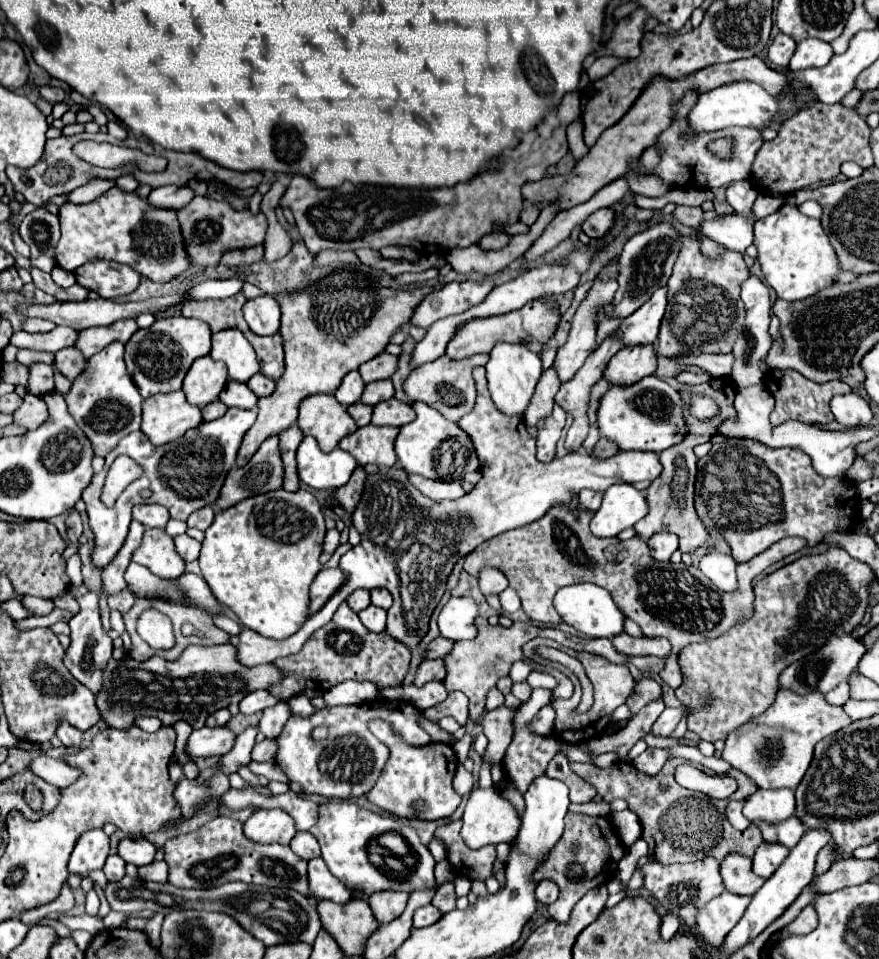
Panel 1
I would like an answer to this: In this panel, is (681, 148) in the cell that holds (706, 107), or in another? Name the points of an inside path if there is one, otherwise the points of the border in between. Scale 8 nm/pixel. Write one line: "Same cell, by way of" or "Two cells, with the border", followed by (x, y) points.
Two cells, with the border (699, 95), (696, 105), (690, 110), (687, 117), (687, 135), (690, 140), (695, 139), (701, 133), (715, 132), (731, 127), (760, 130)

